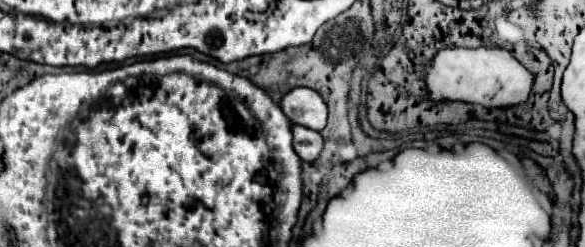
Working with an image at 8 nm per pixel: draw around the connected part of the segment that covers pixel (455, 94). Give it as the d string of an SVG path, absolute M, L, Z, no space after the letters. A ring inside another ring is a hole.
M443 48L433 62L427 66L427 76L425 76L429 94L427 98L433 102L439 100L463 100L463 102L473 102L481 104L487 108L505 108L511 104L519 104L527 100L531 84L533 84L533 74L525 70L509 52L499 50L499 48Z

